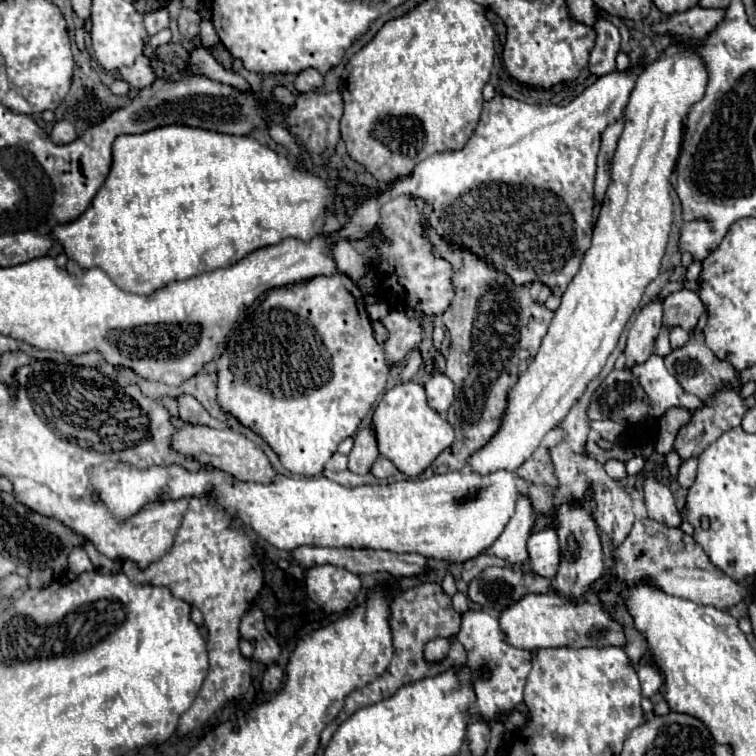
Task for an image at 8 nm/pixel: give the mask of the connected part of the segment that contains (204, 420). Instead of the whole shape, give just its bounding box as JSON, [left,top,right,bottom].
[176,394,226,428]

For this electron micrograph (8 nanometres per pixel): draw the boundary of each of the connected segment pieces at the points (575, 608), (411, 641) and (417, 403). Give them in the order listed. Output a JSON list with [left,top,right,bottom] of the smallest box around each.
[[500,592,624,650],[332,582,466,728],[372,382,454,478]]

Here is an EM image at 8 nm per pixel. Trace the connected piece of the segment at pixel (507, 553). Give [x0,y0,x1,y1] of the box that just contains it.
[486,496,536,564]

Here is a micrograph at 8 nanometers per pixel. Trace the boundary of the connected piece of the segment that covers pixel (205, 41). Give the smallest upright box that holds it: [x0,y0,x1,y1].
[200,20,220,50]

